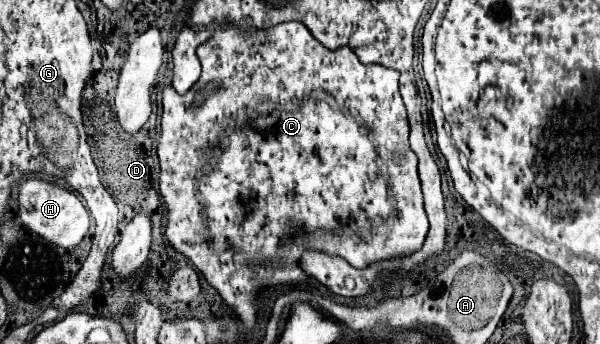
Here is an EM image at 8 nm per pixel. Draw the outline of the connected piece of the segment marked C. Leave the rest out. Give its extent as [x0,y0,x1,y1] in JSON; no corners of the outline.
[158,22,428,328]

